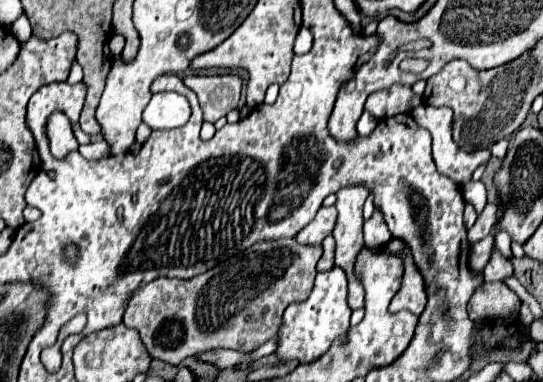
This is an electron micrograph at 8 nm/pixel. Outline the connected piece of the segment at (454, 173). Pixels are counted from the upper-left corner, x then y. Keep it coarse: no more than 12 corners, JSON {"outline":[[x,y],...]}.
{"outline":[[421,103],[411,115],[431,134],[437,170],[469,181],[491,157],[487,149],[465,153],[451,139],[450,108]]}

